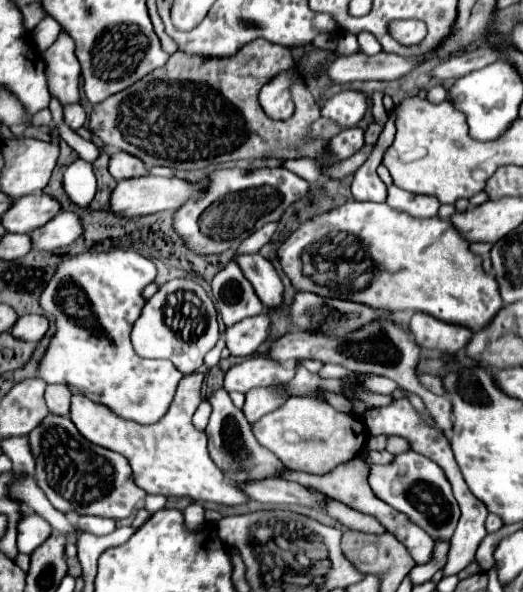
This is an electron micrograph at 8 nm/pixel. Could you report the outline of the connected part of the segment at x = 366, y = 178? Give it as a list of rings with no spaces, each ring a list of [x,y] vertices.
[[[395,111],[389,115],[385,127],[383,127],[383,133],[379,135],[379,141],[373,145],[373,151],[369,155],[369,159],[357,169],[355,177],[353,177],[353,185],[351,185],[351,191],[353,191],[353,197],[355,201],[375,201],[375,203],[381,203],[385,201],[387,197],[387,187],[385,183],[379,179],[377,175],[377,167],[381,165],[381,159],[385,155],[385,151],[391,147],[393,139],[395,139]]]

